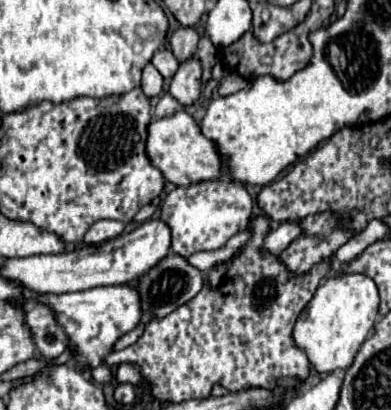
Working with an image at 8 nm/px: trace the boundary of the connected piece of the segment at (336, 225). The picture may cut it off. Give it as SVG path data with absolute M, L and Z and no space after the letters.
M316 213L300 221L304 235L296 239L280 255L282 263L294 273L306 273L312 263L320 263L324 257L332 257L334 251L346 243L354 233L344 229L336 215Z

